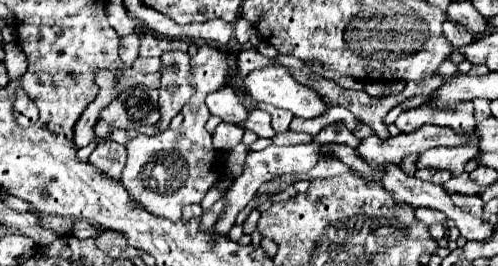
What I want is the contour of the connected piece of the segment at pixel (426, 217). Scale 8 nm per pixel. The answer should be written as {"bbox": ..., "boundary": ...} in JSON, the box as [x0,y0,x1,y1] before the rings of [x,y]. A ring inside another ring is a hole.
{"bbox":[415,209,447,225],"boundary":[[[417,209],[415,211],[415,217],[421,221],[421,223],[425,223],[425,225],[433,225],[433,223],[445,223],[447,221],[447,217],[443,215],[443,213],[439,213],[439,211],[431,211],[431,209]]]}

